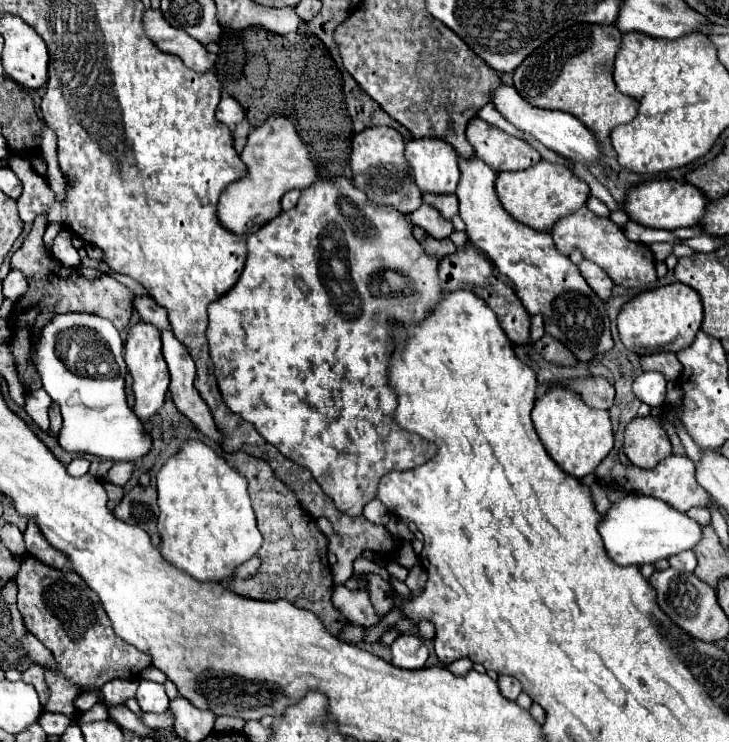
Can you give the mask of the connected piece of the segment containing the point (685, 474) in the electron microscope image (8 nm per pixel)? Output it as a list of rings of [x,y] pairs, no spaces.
[[[610,451],[610,455],[600,463],[600,467],[594,471],[594,475],[598,477],[598,481],[602,485],[612,487],[612,483],[614,483],[616,487],[622,487],[626,493],[638,493],[638,495],[650,495],[650,497],[662,499],[676,511],[688,511],[690,507],[706,507],[706,503],[710,503],[710,495],[706,495],[706,491],[698,485],[696,477],[694,477],[694,463],[688,457],[680,457],[680,455],[670,455],[664,461],[660,461],[656,469],[644,471],[634,465],[628,465],[628,467],[622,465],[622,461],[616,457],[616,453]]]

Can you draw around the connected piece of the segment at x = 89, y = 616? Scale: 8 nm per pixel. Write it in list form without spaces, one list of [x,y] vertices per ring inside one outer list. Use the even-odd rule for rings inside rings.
[[[26,559],[16,575],[18,611],[24,619],[26,631],[38,637],[54,655],[60,671],[46,671],[50,699],[46,711],[78,717],[74,699],[80,695],[80,685],[102,687],[112,679],[136,679],[152,665],[152,657],[126,645],[112,629],[112,623],[94,591],[74,571],[58,571],[36,559]]]

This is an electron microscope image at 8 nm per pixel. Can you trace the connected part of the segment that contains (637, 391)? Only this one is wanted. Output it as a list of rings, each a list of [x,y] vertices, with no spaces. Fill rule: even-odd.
[[[648,371],[642,373],[632,385],[634,397],[650,407],[660,407],[666,399],[666,379],[662,373]]]

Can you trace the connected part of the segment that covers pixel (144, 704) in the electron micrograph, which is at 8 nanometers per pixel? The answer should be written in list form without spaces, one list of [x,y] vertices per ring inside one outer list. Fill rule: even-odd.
[[[142,679],[138,685],[136,701],[144,713],[164,713],[170,703],[168,695],[164,693],[164,685],[146,679]]]

